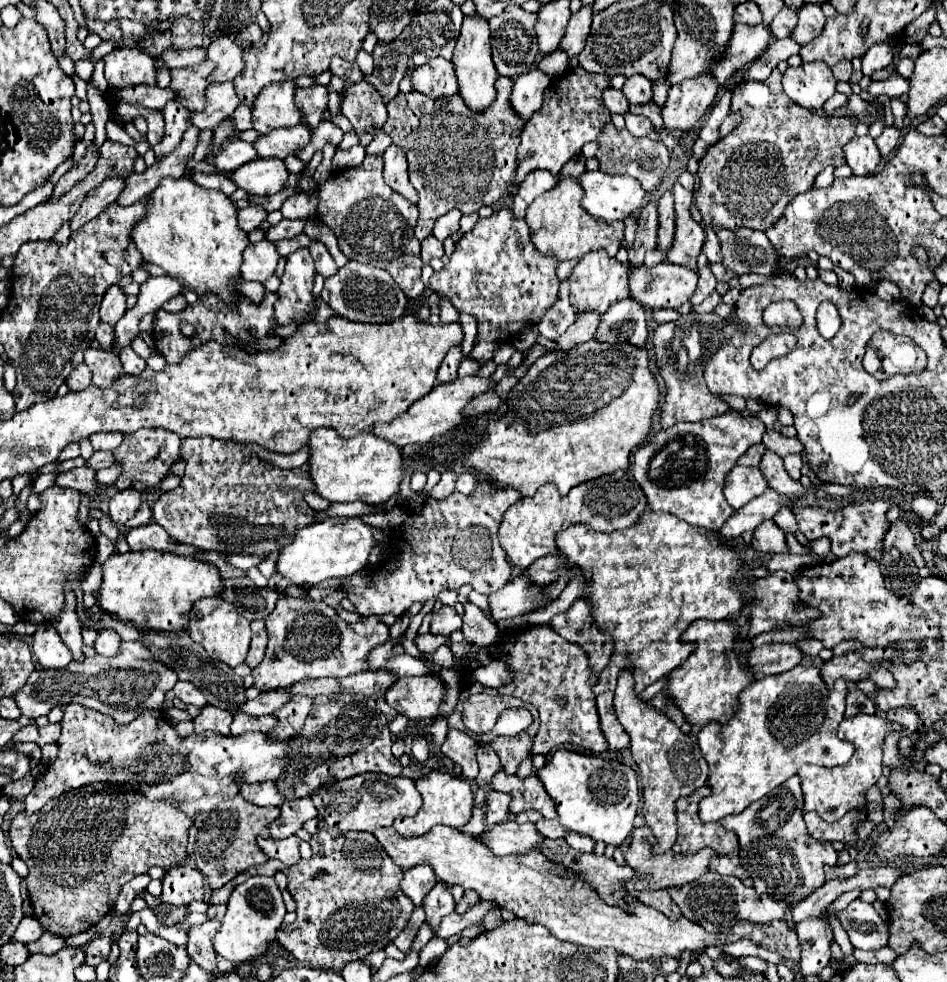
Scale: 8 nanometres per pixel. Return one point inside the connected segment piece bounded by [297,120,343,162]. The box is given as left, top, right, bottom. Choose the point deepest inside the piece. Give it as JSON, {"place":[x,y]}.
{"place":[326,133]}

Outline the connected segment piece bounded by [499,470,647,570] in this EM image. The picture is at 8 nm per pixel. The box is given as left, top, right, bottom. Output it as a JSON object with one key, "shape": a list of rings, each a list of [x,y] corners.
{"shape":[[[631,470],[613,472],[589,482],[575,486],[567,496],[561,496],[555,486],[547,484],[539,488],[539,492],[531,498],[521,498],[505,512],[505,518],[499,528],[501,548],[507,552],[513,566],[525,570],[537,558],[547,554],[557,554],[555,534],[559,530],[569,528],[571,524],[587,524],[597,532],[613,532],[629,528],[637,522],[639,514],[647,508],[645,494],[641,492],[639,484],[635,482]]]}

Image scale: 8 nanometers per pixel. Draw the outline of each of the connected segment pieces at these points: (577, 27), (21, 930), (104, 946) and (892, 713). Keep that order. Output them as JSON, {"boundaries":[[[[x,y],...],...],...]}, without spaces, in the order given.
{"boundaries":[[[[591,4],[583,6],[579,12],[575,12],[567,24],[567,30],[565,30],[565,36],[561,40],[561,50],[565,50],[571,56],[577,56],[583,46],[585,46],[585,40],[589,36],[589,26],[591,26],[591,18],[593,18],[593,10],[591,10]]],[[[24,917],[19,923],[11,940],[22,943],[36,941],[43,934],[42,926],[33,917]]],[[[97,936],[95,940],[91,940],[87,946],[85,946],[85,960],[83,964],[87,966],[97,966],[99,962],[107,960],[109,956],[109,948],[111,948],[111,940],[109,936]]],[[[911,706],[889,710],[885,716],[887,716],[887,720],[889,720],[889,722],[899,722],[899,724],[903,724],[909,732],[915,732],[915,730],[917,730],[919,716],[917,716],[917,710],[915,710],[915,708],[911,708]]]]}

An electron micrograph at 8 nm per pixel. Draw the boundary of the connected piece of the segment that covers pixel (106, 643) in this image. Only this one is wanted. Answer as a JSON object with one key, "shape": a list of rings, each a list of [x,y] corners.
{"shape":[[[99,630],[99,638],[95,640],[95,646],[93,646],[101,656],[107,656],[107,658],[113,658],[119,654],[121,650],[121,636],[115,632],[115,630]]]}

